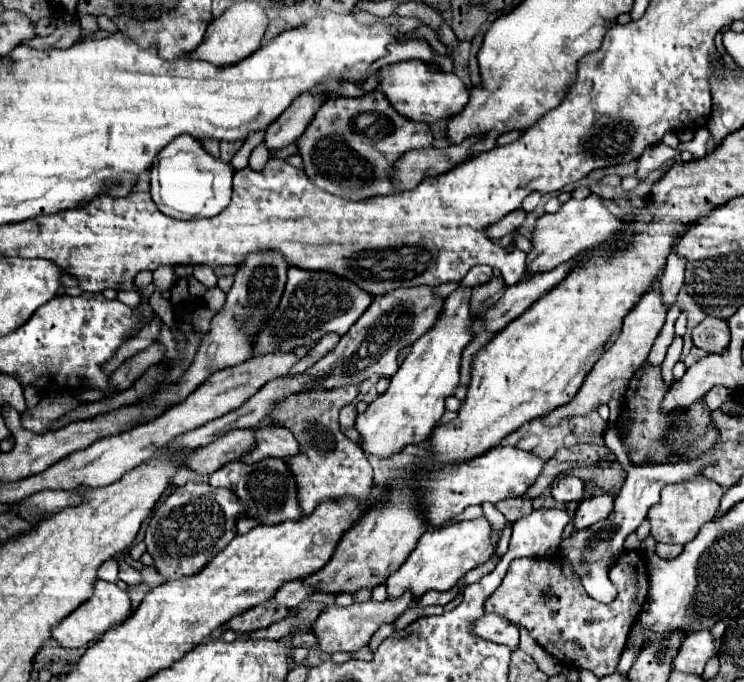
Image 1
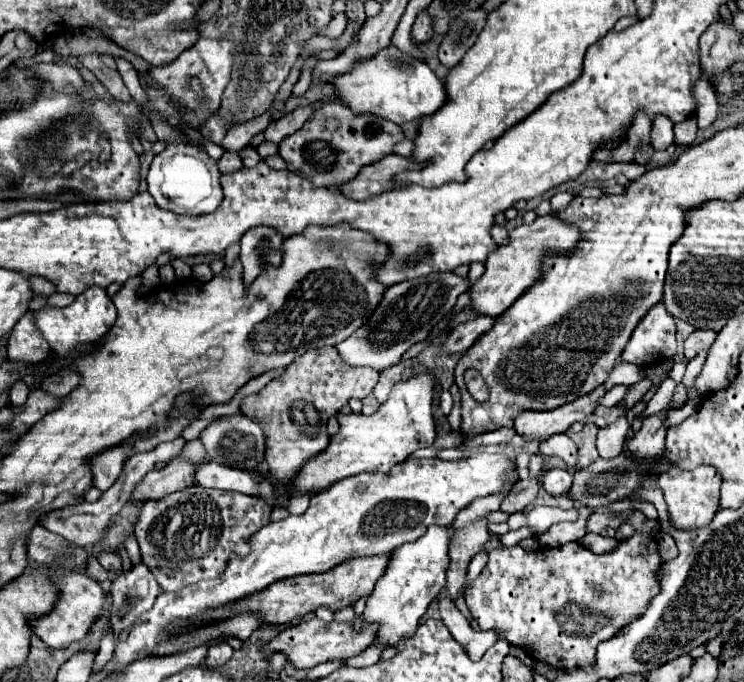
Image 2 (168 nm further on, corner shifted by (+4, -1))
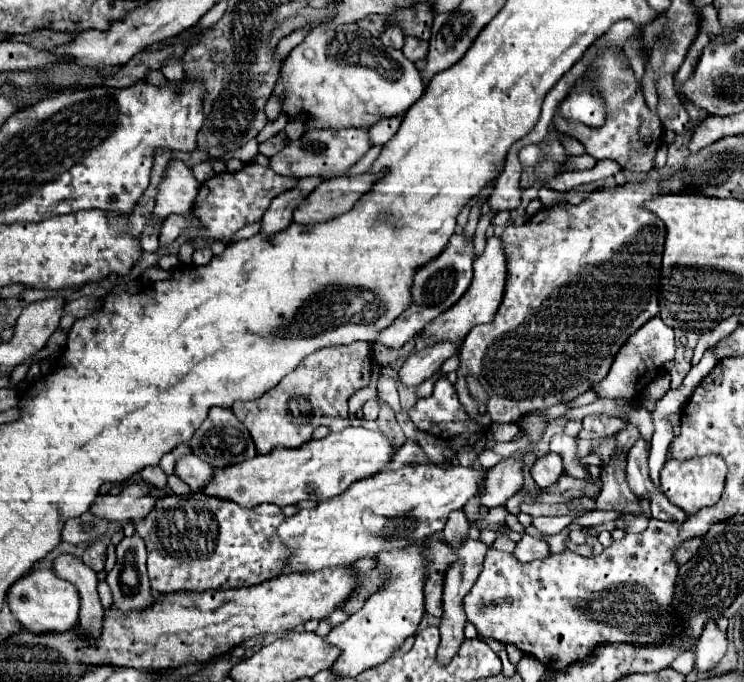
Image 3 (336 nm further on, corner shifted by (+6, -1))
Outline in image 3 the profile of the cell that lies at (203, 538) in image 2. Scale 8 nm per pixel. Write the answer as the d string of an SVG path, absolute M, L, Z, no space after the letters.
M204 493L160 499L146 519L136 523L148 549L150 587L158 593L238 589L278 577L290 553L276 535L284 519L278 505L242 509L232 501L212 499Z

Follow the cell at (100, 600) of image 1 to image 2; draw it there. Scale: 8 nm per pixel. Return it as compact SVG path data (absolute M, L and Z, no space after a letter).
M64 571L62 575L58 575L58 583L62 587L62 599L58 599L50 615L44 615L42 619L38 619L38 623L34 623L34 633L52 649L62 649L70 643L84 641L90 633L90 627L102 615L102 609L106 605L106 593L102 591L100 583L86 573Z

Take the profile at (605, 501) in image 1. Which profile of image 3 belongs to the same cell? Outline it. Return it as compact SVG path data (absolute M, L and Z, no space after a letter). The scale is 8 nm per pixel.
M522 535L520 543L514 549L514 557L520 563L530 563L530 561L536 561L536 559L544 559L544 557L548 557L548 553L550 553L548 543L544 539L536 539L536 537L530 537L530 535Z

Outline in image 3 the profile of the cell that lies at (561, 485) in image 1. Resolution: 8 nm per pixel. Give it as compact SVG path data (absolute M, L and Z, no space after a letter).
M548 453L544 457L538 457L534 461L534 465L530 467L530 473L532 473L532 479L536 481L536 485L540 489L550 487L564 473L562 457L558 453Z

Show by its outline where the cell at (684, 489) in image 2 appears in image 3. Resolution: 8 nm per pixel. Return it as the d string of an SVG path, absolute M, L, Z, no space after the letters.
M708 455L708 457L694 457L688 461L678 461L678 459L670 459L666 461L666 465L662 467L662 493L682 511L686 511L688 515L700 511L702 507L714 505L724 489L724 481L726 481L726 473L728 467L724 463L724 459L720 455Z

